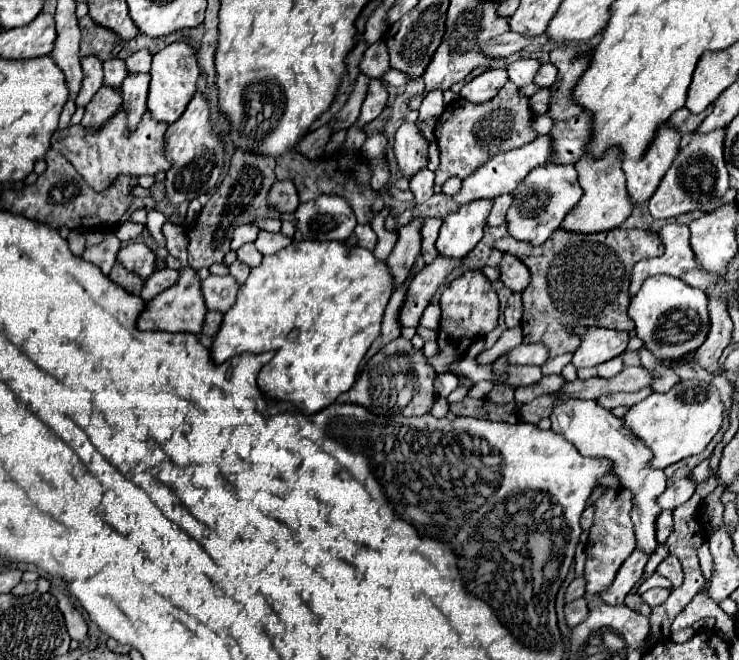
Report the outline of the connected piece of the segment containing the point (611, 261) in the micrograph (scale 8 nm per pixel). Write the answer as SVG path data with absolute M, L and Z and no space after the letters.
M559 228L547 242L543 242L543 246L527 246L527 242L507 236L497 240L495 248L515 254L529 268L531 284L523 290L523 342L545 344L553 358L577 350L577 326L603 326L631 332L633 322L627 316L631 268L641 258L663 254L663 244L655 232L619 228L595 234Z

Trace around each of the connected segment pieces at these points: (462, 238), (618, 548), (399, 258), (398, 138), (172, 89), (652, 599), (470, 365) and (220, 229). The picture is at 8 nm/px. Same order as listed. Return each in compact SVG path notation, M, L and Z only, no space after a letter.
M481 198L479 202L467 202L467 206L459 206L457 212L449 214L443 220L437 238L439 254L451 258L467 256L483 238L483 228L487 226L487 214L491 212L491 206L493 200Z
M609 488L597 502L595 502L595 518L587 542L587 562L585 562L585 580L587 580L587 594L601 594L611 586L619 566L629 558L635 550L635 532L631 522L633 510L633 494L629 490L613 490Z
M413 218L409 224L399 228L399 240L387 258L387 264L395 278L395 288L405 282L415 258L419 256L419 250L421 250L419 228L421 226L423 226L423 218Z
M419 122L399 126L399 130L395 132L393 152L401 172L407 178L427 166L427 148L429 142L423 138L423 134L419 134Z
M183 40L171 42L163 50L159 50L153 56L151 64L151 84L149 84L149 96L147 96L147 108L151 110L155 120L173 124L187 108L191 98L197 92L197 80L199 80L199 66L195 58L195 48Z
M651 588L651 590L647 590L647 592L643 594L643 600L645 600L651 608L655 608L655 606L663 604L669 594L671 594L671 590L667 590L667 588Z
M457 358L451 364L451 370L453 370L453 374L465 376L465 378L469 378L473 382L491 380L493 378L492 364L480 365L473 358Z
M237 150L231 158L229 172L225 174L223 182L219 184L217 192L211 196L211 200L203 206L197 226L187 232L189 236L189 264L193 270L199 270L203 266L211 266L215 262L223 262L223 256L229 252L231 244L231 232L241 226L249 224L255 218L279 218L279 212L267 206L267 192L275 184L275 158L267 156L255 156L247 154L243 150Z

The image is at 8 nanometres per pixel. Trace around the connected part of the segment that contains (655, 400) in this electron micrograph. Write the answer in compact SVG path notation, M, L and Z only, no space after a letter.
M687 380L675 384L669 392L653 392L643 402L631 406L627 414L621 418L627 430L635 434L647 448L651 448L653 458L649 462L651 468L667 468L683 458L699 454L707 448L711 438L717 434L723 422L723 404L719 400L719 392L711 392L699 380Z

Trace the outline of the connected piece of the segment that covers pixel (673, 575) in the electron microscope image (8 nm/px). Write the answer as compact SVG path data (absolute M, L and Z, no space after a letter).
M671 554L657 566L657 572L663 574L665 578L669 578L671 584L673 584L673 588L677 588L677 586L683 584L683 568L681 568L681 562L675 556L671 556Z

